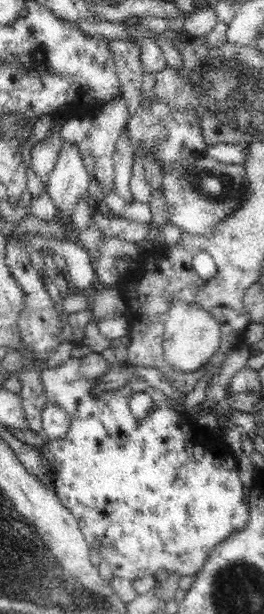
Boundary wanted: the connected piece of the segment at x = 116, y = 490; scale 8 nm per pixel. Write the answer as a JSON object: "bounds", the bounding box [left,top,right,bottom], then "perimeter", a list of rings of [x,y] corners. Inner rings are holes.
{"bounds":[38,353,248,581],"perimeter":[[[94,353],[79,359],[70,358],[65,363],[55,368],[43,367],[42,382],[49,401],[61,406],[70,415],[70,428],[63,439],[49,439],[44,446],[38,450],[42,455],[42,461],[50,467],[52,473],[53,488],[60,502],[76,517],[81,528],[85,541],[90,547],[97,549],[102,561],[109,564],[114,576],[135,581],[142,577],[155,575],[159,569],[168,574],[193,575],[199,573],[205,560],[213,551],[216,545],[228,538],[233,532],[241,531],[248,522],[248,503],[243,500],[244,486],[239,480],[239,462],[230,452],[230,448],[223,439],[210,428],[205,428],[197,424],[191,417],[183,412],[179,412],[169,404],[168,397],[157,388],[151,387],[142,379],[129,379],[128,385],[121,387],[117,391],[109,391],[108,394],[93,395],[92,387],[95,378],[103,375],[110,366],[107,360],[103,359],[101,353]],[[134,392],[145,392],[151,396],[153,409],[147,418],[139,420],[135,418],[130,408],[130,396]]]}

